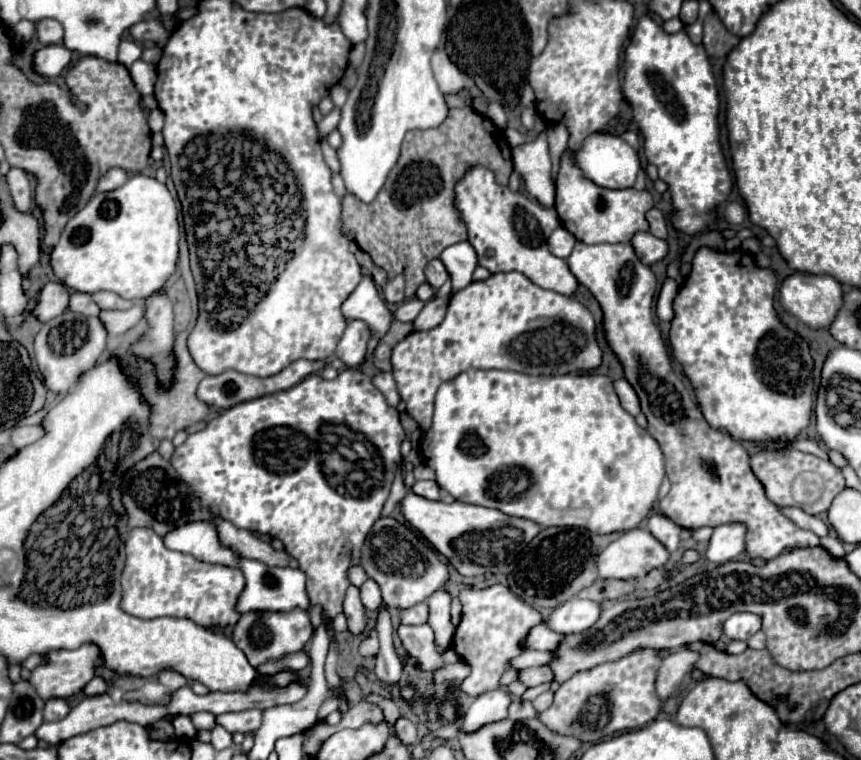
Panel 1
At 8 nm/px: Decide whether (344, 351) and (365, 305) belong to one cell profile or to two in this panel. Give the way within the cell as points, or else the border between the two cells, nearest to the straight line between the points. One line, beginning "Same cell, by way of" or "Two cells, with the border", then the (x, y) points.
Two cells, with the border (348, 321), (359, 319), (369, 325), (371, 339), (368, 342), (366, 362)

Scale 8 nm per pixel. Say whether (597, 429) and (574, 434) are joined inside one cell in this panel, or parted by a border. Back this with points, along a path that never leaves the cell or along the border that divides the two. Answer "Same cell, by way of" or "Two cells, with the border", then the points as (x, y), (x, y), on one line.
Same cell, by way of (590, 445)

